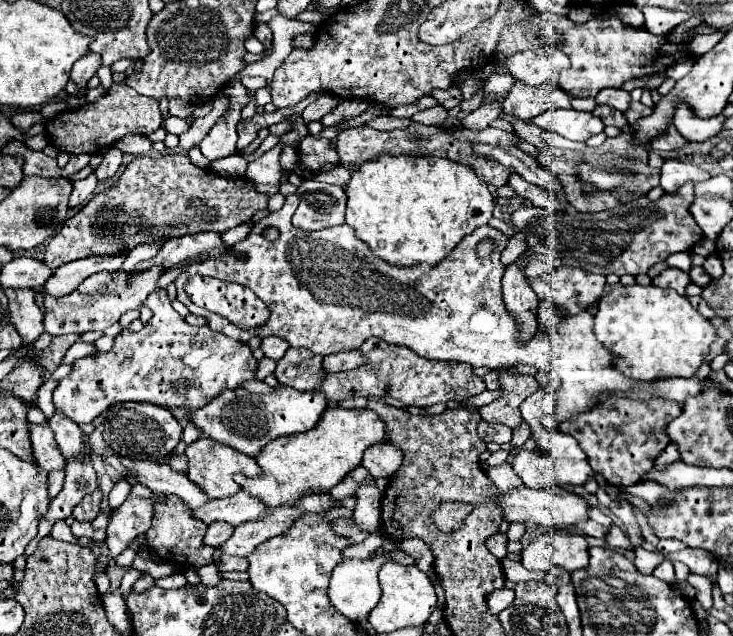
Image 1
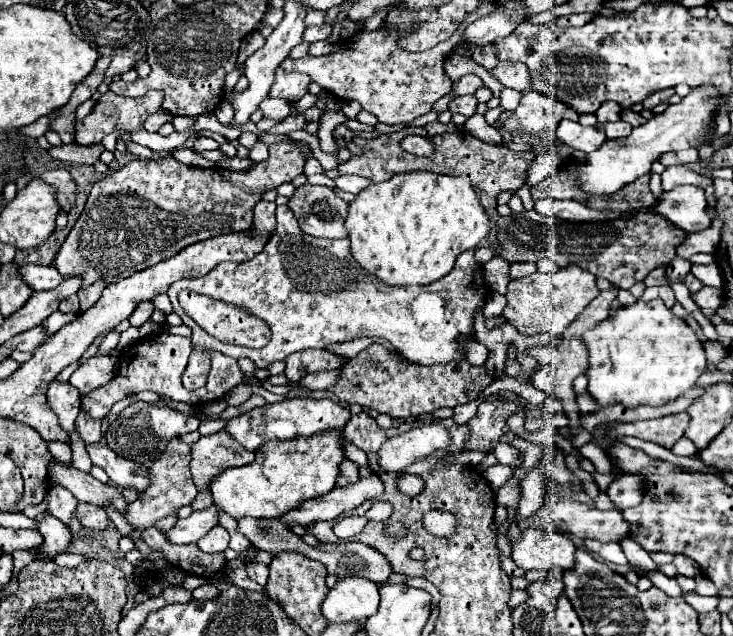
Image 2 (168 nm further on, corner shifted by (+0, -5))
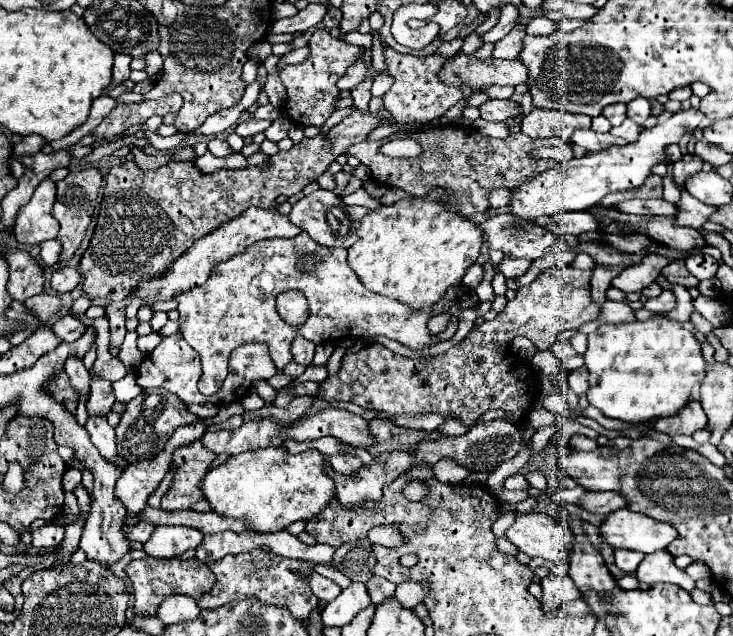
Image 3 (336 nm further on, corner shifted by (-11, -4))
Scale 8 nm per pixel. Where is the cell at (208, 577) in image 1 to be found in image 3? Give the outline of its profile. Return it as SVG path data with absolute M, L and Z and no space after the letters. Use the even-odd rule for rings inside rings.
M137 559L131 561L125 567L125 575L131 581L133 587L133 613L135 615L143 615L143 617L155 617L159 605L169 597L169 595L189 595L193 599L199 599L205 591L209 591L213 587L213 579L215 575L209 571L209 567L205 563L199 563L197 559L173 559L171 561L171 569L167 561L157 561L157 559Z

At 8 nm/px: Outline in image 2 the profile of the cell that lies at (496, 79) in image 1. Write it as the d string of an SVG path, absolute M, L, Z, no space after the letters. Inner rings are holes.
M488 44L488 46L478 46L478 48L474 50L472 58L474 58L478 64L482 64L486 70L496 68L496 64L498 64L496 50L494 50L494 46L492 46L492 44Z

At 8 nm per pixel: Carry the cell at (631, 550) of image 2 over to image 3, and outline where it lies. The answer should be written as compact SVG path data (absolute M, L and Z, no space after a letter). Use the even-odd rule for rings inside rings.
M655 551L651 555L645 555L645 559L635 571L635 577L641 583L649 583L649 585L651 583L675 583L683 587L685 591L691 591L695 587L695 581L685 571L675 567L673 557L667 551Z

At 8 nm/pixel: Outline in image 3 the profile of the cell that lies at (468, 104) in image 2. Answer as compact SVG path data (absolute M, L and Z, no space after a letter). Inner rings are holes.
M491 99L489 103L481 105L481 117L485 121L495 121L495 123L505 123L507 119L519 119L523 115L521 105L515 101L499 101Z

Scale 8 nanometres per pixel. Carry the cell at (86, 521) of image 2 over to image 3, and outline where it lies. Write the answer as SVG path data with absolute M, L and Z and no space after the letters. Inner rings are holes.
M141 521L139 525L135 525L135 527L129 531L129 539L145 543L145 541L151 537L151 533L153 533L155 527L157 527L157 525L151 525L151 523L147 523L147 521Z

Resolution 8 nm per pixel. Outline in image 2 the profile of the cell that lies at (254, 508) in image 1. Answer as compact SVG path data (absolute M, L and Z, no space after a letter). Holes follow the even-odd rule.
M214 504L206 510L194 510L188 518L178 520L172 530L166 532L166 538L174 544L192 544L206 536L214 526L218 526L220 508Z

